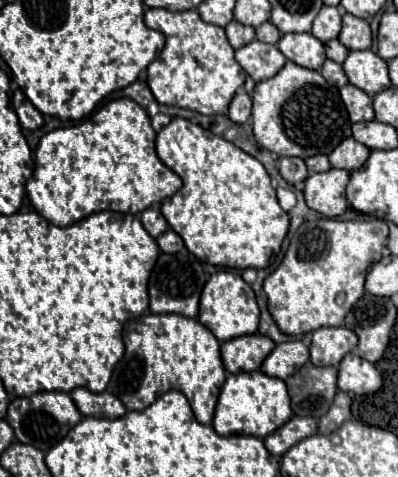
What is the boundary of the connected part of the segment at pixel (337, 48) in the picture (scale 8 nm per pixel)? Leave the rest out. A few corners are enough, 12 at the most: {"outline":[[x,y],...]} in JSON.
{"outline":[[339,40],[325,42],[327,58],[343,64],[349,50]]}

